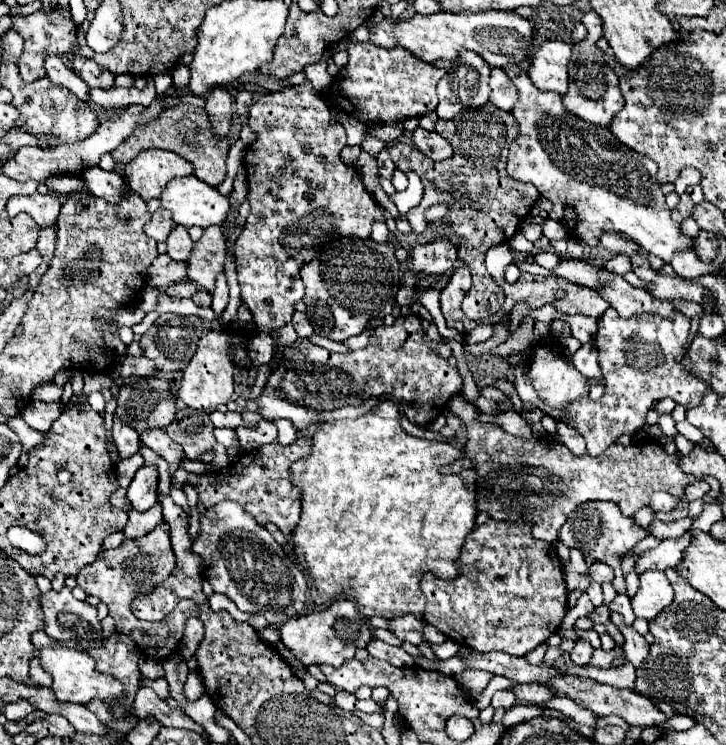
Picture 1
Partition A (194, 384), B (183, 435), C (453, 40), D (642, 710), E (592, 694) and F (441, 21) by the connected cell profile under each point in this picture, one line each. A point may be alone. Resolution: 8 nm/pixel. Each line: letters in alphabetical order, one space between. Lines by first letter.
A
B
C F
D E

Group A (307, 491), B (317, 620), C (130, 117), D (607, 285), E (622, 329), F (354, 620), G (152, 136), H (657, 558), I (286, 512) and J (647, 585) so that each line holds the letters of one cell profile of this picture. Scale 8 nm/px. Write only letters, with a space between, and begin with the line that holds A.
A
B F
C
D
E
G
H
I
J

